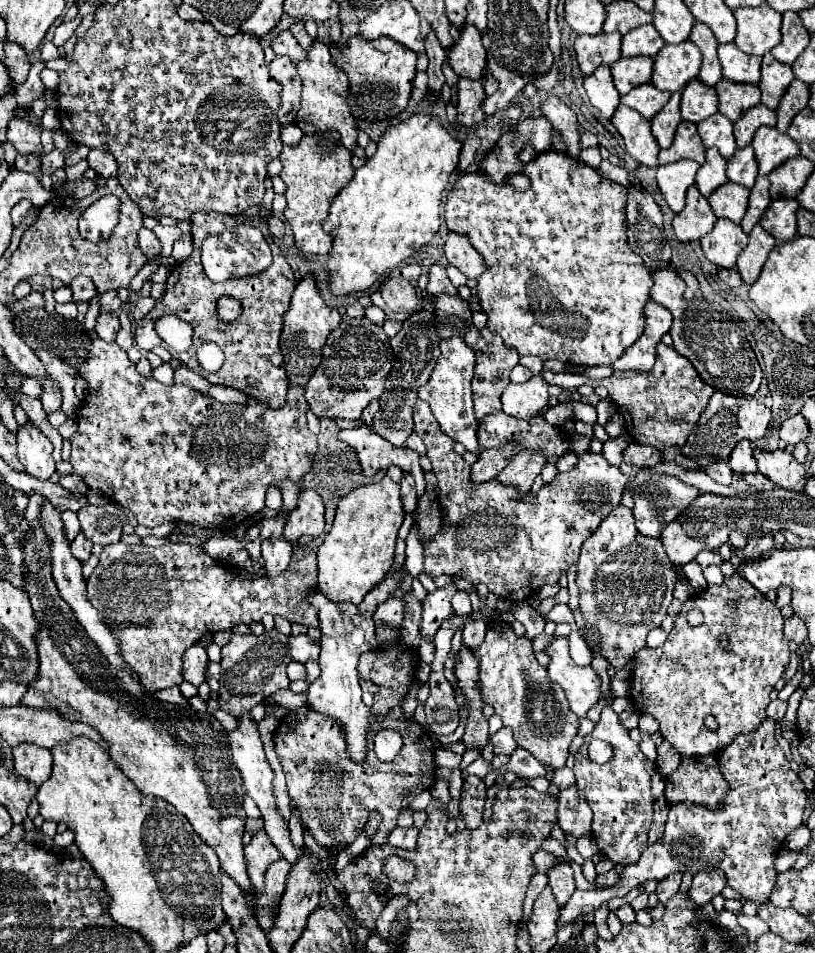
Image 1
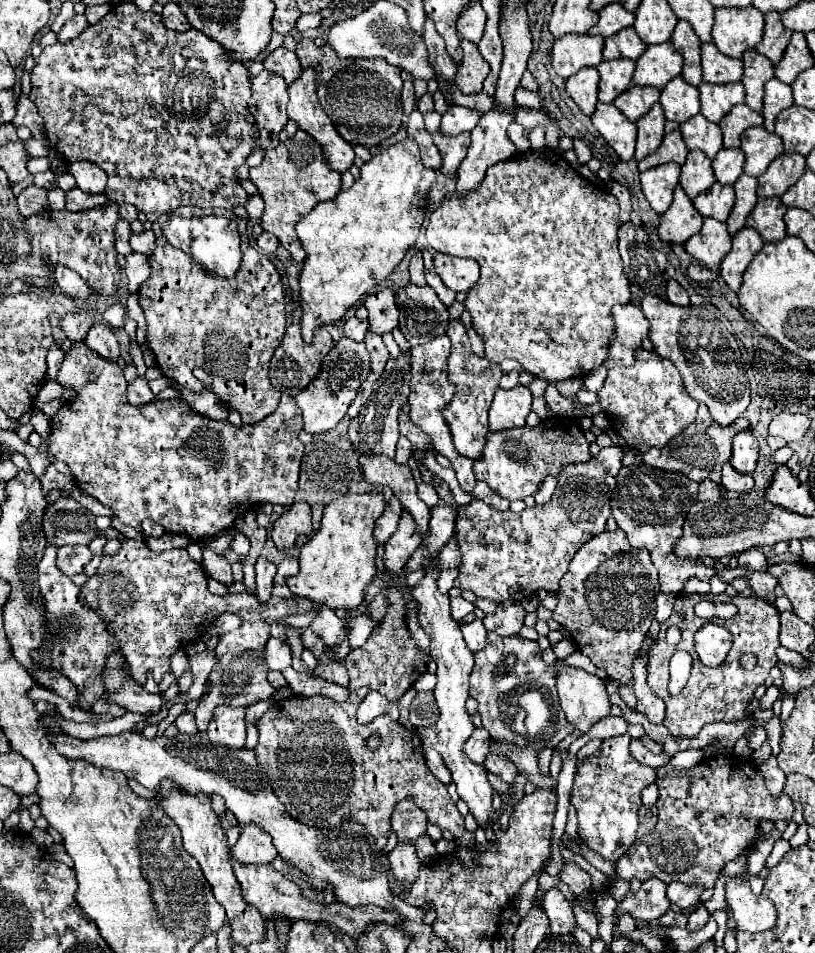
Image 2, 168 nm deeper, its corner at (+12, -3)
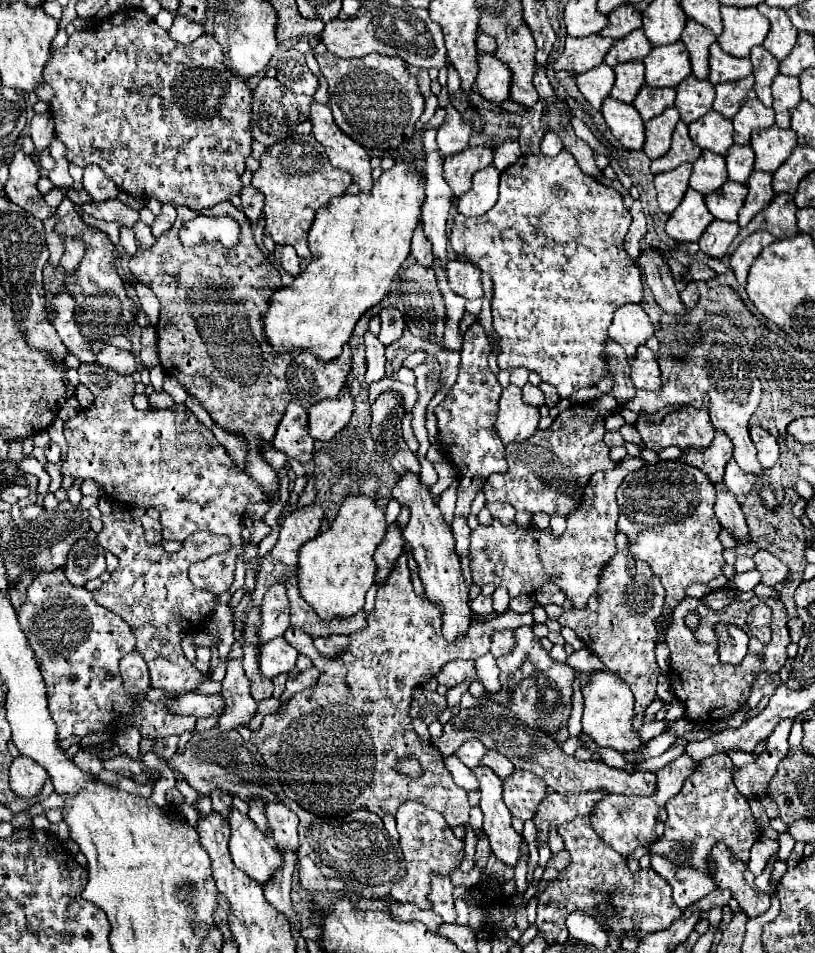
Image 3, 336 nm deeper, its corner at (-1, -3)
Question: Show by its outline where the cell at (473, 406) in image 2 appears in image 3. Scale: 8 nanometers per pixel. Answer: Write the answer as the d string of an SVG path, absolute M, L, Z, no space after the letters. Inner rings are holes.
M473 322L469 330L463 336L463 350L461 350L461 366L459 376L445 400L437 406L435 416L439 424L439 442L443 450L453 460L455 468L463 474L461 486L457 490L457 508L455 508L455 520L451 524L453 536L455 536L455 548L461 558L463 578L467 586L471 586L471 568L469 568L469 544L471 544L471 528L467 526L467 516L471 510L471 502L477 494L477 490L483 486L485 478L493 472L507 472L505 462L505 446L499 440L499 434L495 432L495 416L497 416L497 402L503 392L497 376L487 366L487 356L491 354L491 342L485 336L479 322ZM465 462L465 468L463 468Z

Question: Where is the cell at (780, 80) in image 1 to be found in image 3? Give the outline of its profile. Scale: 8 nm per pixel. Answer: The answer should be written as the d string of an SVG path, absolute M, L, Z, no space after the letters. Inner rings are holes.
M755 46L751 50L751 62L753 62L753 76L755 76L755 92L757 98L765 104L771 106L771 82L779 74L779 60L771 56L763 46Z

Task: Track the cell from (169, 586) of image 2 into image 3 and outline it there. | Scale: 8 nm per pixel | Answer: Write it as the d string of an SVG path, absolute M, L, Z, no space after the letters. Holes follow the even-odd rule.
M112 513L102 515L101 520L103 530L99 532L97 540L105 550L119 558L119 566L111 574L111 580L93 592L95 600L103 608L119 614L131 626L137 638L135 650L149 666L153 688L163 688L165 696L195 690L205 676L199 674L199 670L193 670L193 664L187 662L185 654L181 652L181 642L189 630L201 628L215 612L217 596L213 592L195 588L187 576L187 570L191 562L225 552L229 548L229 540L209 532L195 532L183 542L179 552L171 553L160 545L149 544L137 520L115 520Z

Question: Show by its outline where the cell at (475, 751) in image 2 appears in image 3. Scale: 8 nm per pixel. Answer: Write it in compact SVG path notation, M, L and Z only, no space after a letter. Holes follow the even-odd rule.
M473 738L473 740L465 742L465 744L459 748L459 752L455 752L455 754L459 756L459 760L461 760L465 766L475 768L475 766L479 766L481 758L485 756L485 752L487 752L487 748L483 746L483 742Z

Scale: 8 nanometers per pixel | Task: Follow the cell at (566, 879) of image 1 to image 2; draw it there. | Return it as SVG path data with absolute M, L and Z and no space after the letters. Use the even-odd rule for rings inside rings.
M552 888L546 892L544 900L542 900L544 912L550 920L550 932L552 934L572 934L576 928L576 918L572 912L572 906L568 904L568 900L564 898L564 894L558 888Z

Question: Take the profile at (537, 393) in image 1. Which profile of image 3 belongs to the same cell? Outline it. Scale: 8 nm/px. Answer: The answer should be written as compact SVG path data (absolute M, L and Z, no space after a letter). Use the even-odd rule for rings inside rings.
M509 384L499 400L499 414L495 430L501 436L503 444L521 442L529 438L539 424L539 408L523 402L521 388Z

